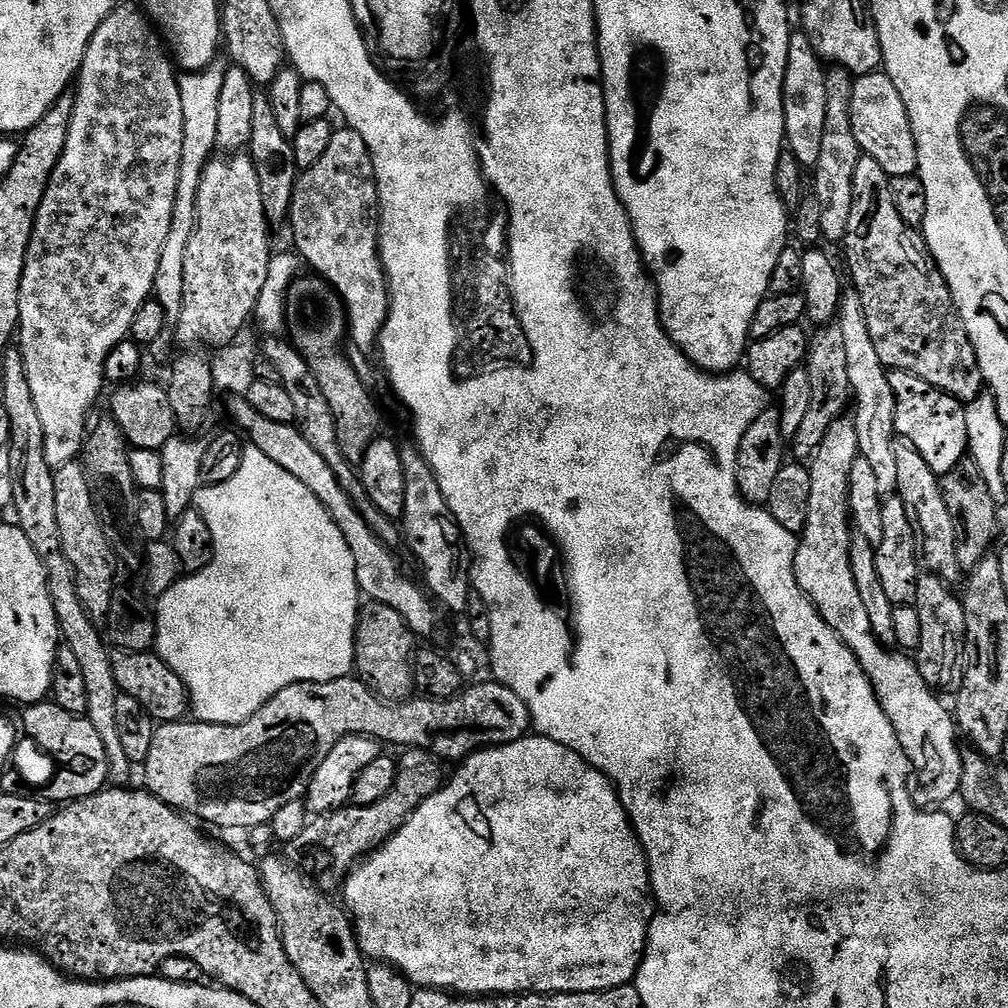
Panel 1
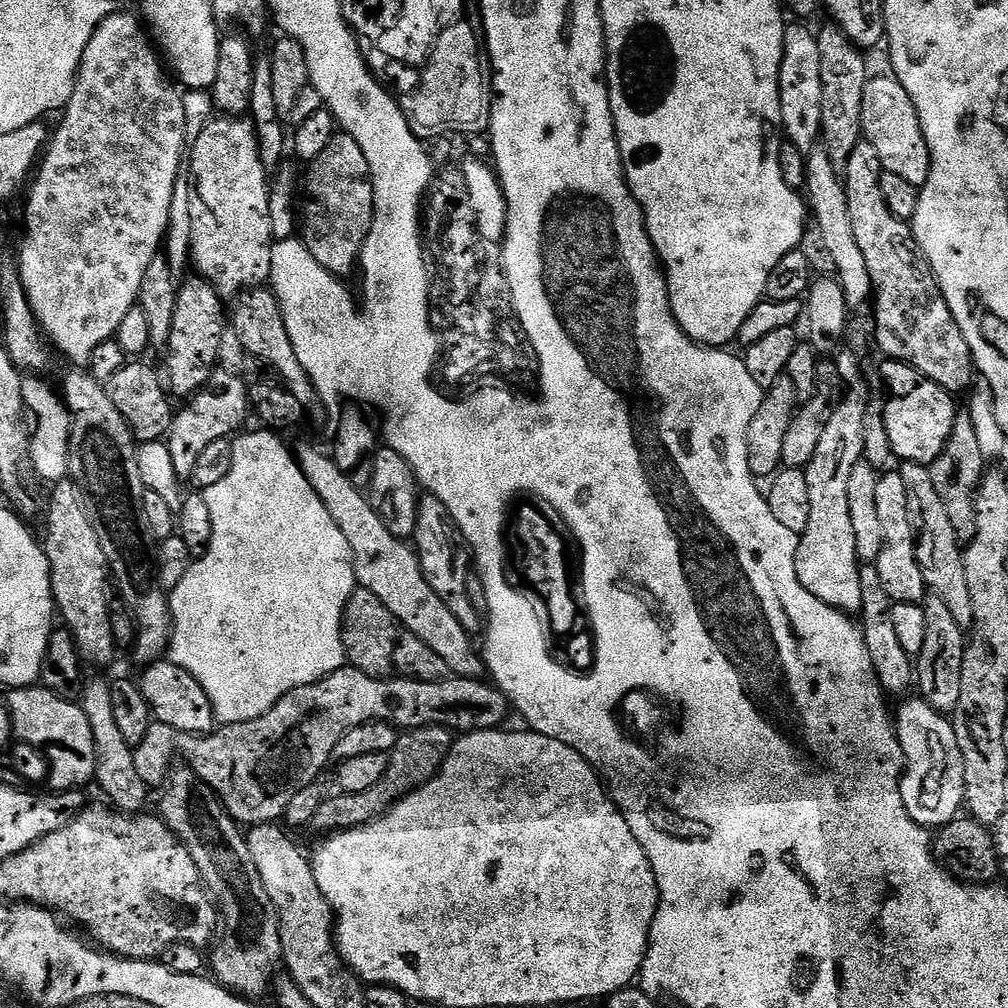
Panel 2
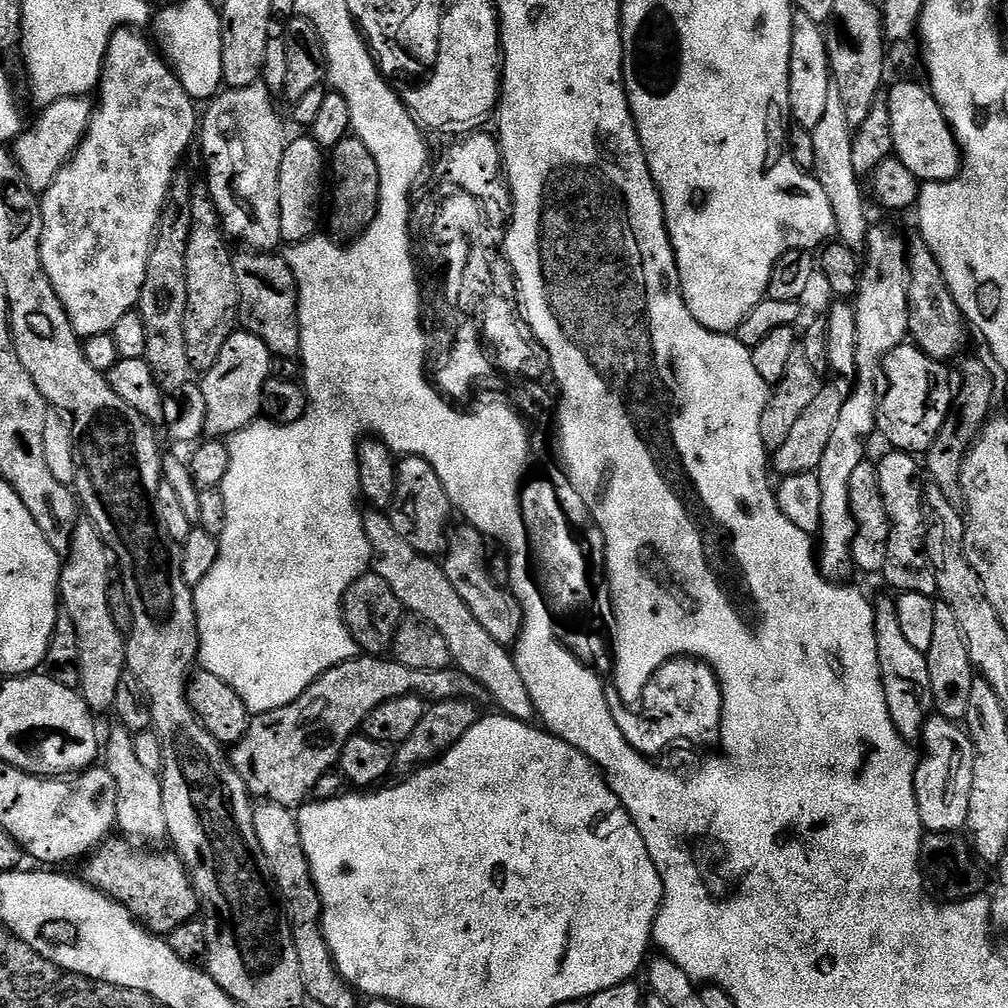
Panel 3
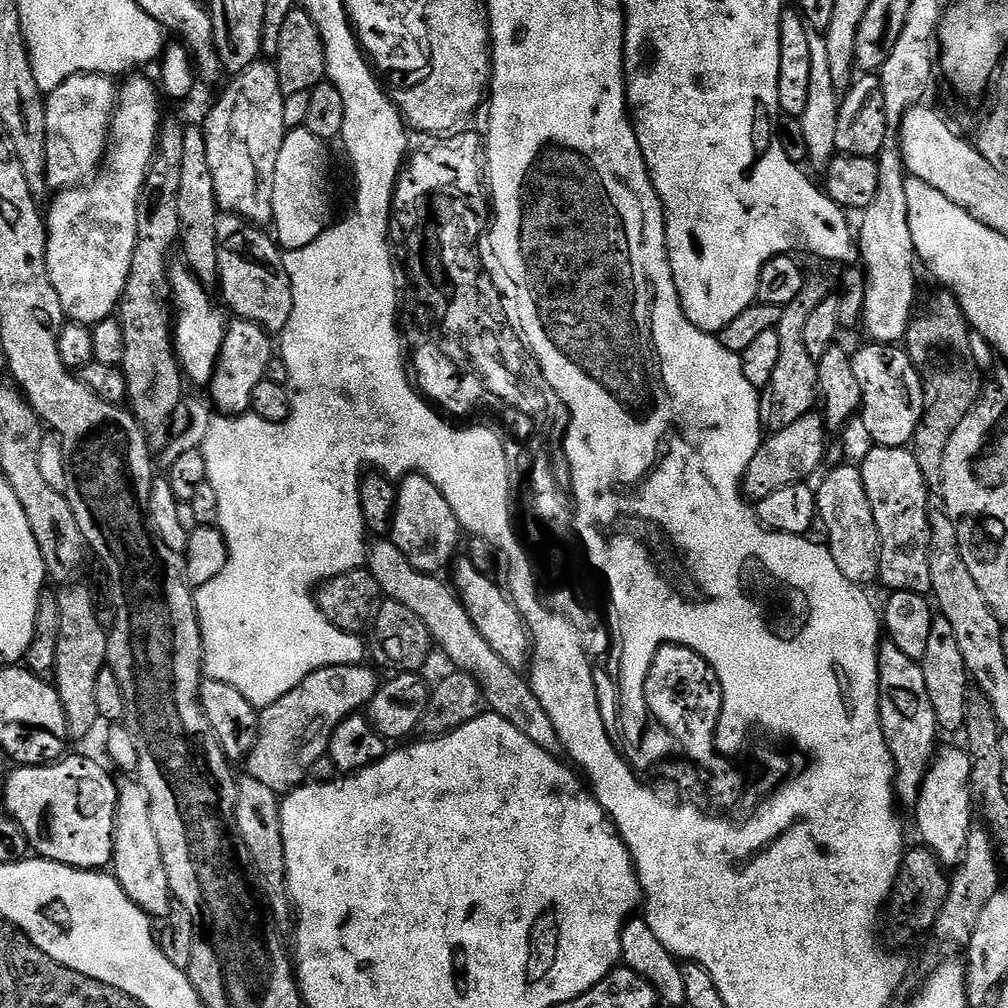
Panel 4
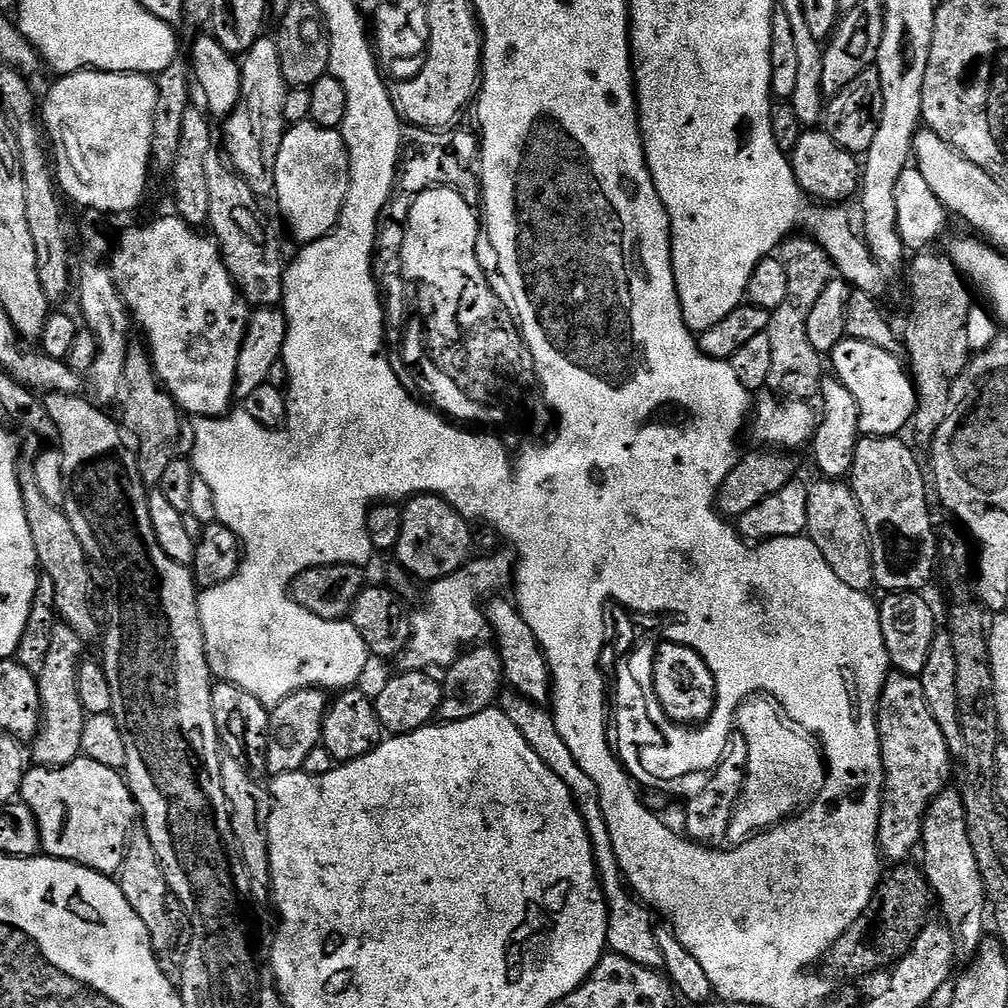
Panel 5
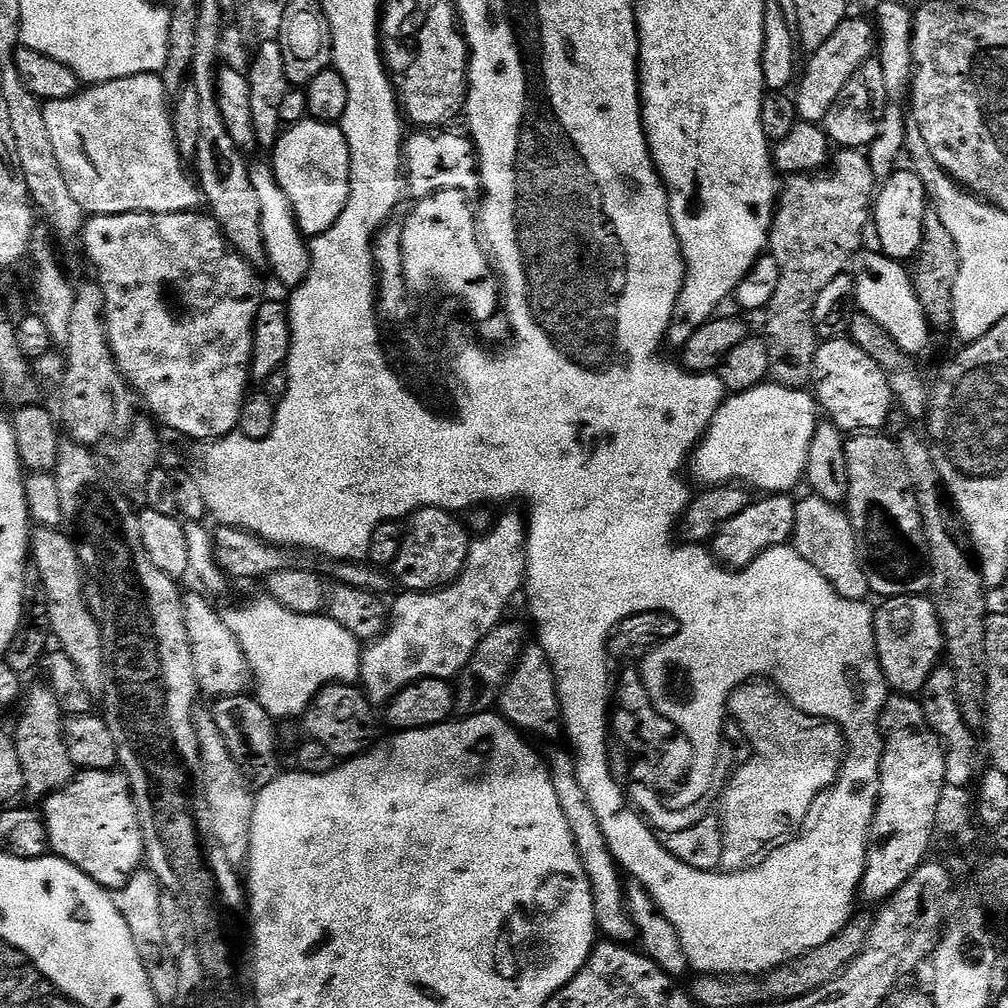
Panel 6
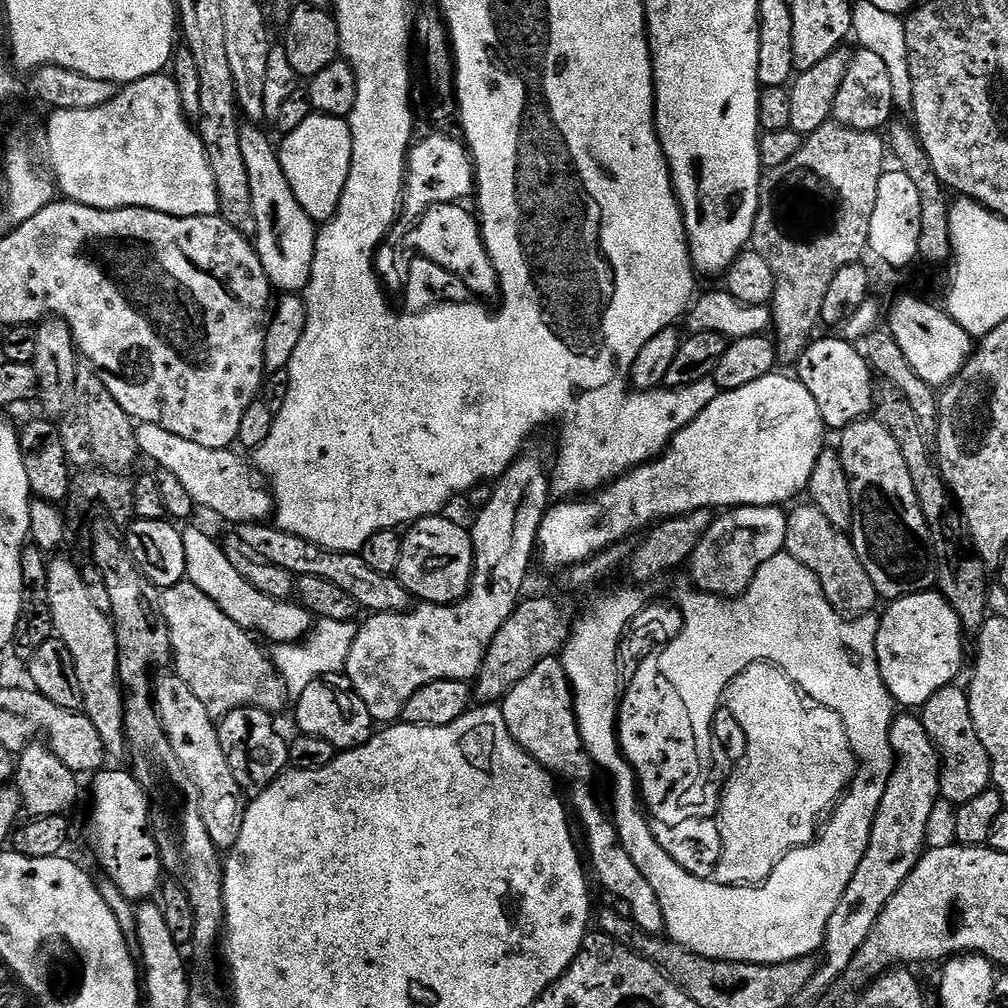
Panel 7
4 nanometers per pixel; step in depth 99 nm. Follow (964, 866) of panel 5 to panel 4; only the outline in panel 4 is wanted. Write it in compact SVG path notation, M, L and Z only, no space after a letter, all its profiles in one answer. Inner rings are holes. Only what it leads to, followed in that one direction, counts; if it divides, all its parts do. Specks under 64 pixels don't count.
M963 747L944 748L932 757L932 764L928 767L926 778L920 787L920 796L916 799L914 811L916 811L916 828L920 831L923 847L927 848L941 864L945 866L955 866L959 864L964 856L964 847L968 831L972 827L974 820L971 820L972 808L974 812L974 797L970 787L972 782L972 757L968 755Z

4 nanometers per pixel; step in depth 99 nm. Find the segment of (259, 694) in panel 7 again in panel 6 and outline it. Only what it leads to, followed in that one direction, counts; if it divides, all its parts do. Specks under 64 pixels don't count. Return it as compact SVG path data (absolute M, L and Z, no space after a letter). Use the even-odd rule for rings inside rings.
M188 594L185 597L187 632L190 634L195 672L201 691L212 698L239 696L250 684L248 659L237 639L235 629L210 606L205 595ZM203 596L203 597L202 597ZM206 598L206 599L205 599Z

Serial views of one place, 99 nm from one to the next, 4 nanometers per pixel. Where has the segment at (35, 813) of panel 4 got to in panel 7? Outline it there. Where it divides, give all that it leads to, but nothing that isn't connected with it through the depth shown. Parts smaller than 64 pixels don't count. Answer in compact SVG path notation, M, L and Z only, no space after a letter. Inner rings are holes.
M101 770L91 777L92 817L88 820L88 836L104 871L101 873L122 890L127 900L144 902L157 895L165 875L164 863L160 861L160 851L152 836L150 801L131 771L108 771Z

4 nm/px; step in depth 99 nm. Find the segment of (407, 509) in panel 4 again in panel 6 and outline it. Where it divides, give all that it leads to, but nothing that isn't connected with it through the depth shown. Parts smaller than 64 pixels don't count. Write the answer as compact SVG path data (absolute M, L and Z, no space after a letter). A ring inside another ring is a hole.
M420 508L409 517L402 550L392 571L405 591L435 591L452 583L464 569L471 535L453 513L442 508Z

